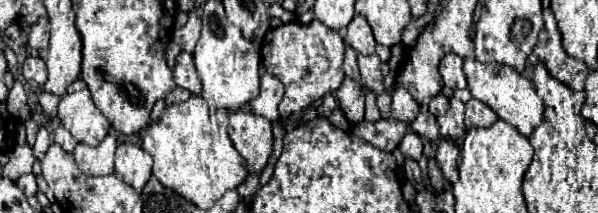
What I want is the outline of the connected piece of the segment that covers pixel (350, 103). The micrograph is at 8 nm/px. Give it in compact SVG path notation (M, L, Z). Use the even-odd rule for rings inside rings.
M346 76L342 86L336 90L336 98L338 98L338 104L340 104L342 112L346 114L346 118L352 124L364 120L365 95L358 82L354 82L352 78Z

